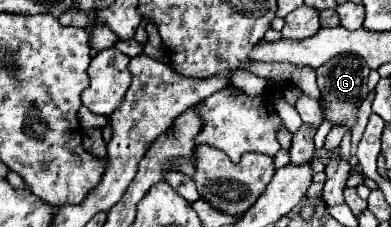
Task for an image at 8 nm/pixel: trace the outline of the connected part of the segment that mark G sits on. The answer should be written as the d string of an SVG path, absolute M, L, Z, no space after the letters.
M339 55L317 69L317 85L321 89L325 115L327 115L327 121L331 123L331 127L353 129L353 125L357 123L359 105L369 95L367 77L369 77L367 63L363 63L363 59L359 59L355 55Z

